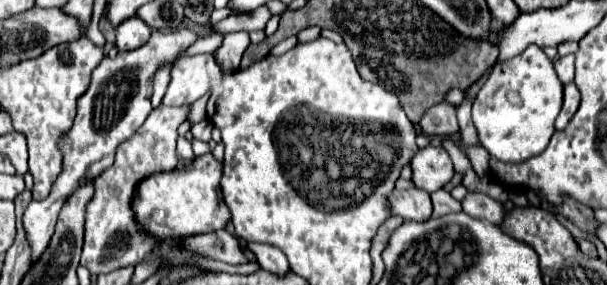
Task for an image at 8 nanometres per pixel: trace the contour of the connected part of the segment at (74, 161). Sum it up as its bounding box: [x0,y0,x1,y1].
[23,28,199,264]

